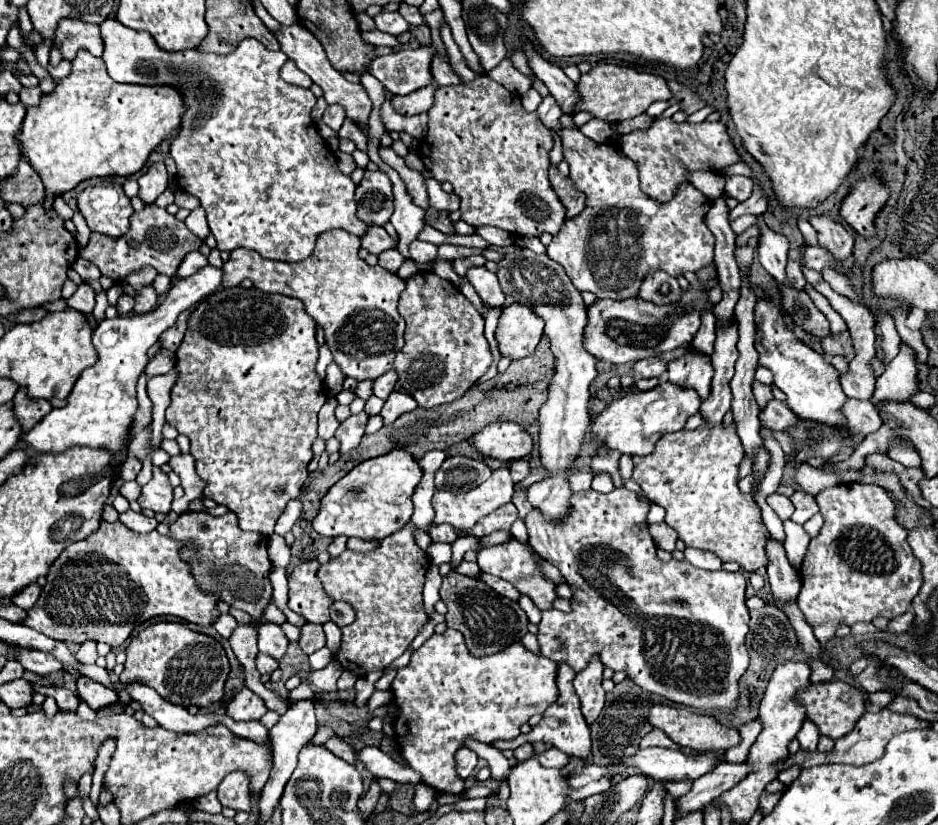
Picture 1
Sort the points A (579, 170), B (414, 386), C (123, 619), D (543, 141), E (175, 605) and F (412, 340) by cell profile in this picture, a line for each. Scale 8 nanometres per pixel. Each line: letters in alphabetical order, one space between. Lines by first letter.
A
B F
C E
D

